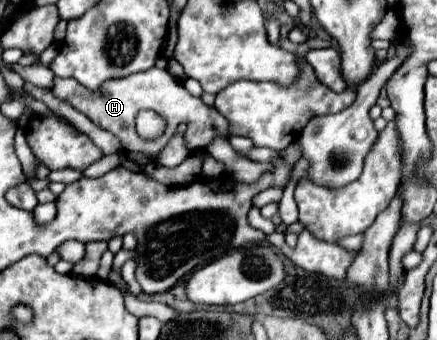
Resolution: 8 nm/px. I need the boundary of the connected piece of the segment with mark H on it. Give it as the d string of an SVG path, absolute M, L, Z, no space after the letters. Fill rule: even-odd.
M149 68L147 72L139 72L135 76L109 80L101 86L99 92L89 92L77 80L71 80L71 78L67 78L67 80L55 78L53 94L61 100L67 100L71 106L75 106L79 112L83 112L99 128L115 134L121 140L123 150L127 154L141 152L151 158L157 156L167 146L167 142L173 138L173 134L177 132L177 126L181 122L187 122L187 132L183 134L183 140L185 140L185 146L189 152L205 150L211 144L211 140L217 136L221 136L225 140L229 140L229 136L231 136L229 124L223 114L219 114L213 106L203 104L201 98L191 96L179 80L175 80L167 70L161 70L161 68ZM145 108L155 110L157 114L161 114L167 120L167 132L155 142L145 142L135 132L135 116L139 110L145 110Z

